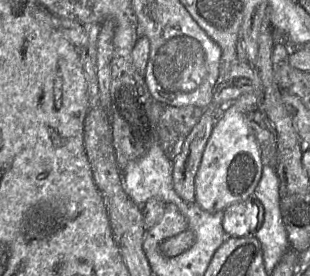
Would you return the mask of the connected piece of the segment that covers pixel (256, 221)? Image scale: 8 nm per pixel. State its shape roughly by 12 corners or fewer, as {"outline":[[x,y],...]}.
{"outline":[[254,195],[223,212],[227,236],[253,236],[264,222]]}

